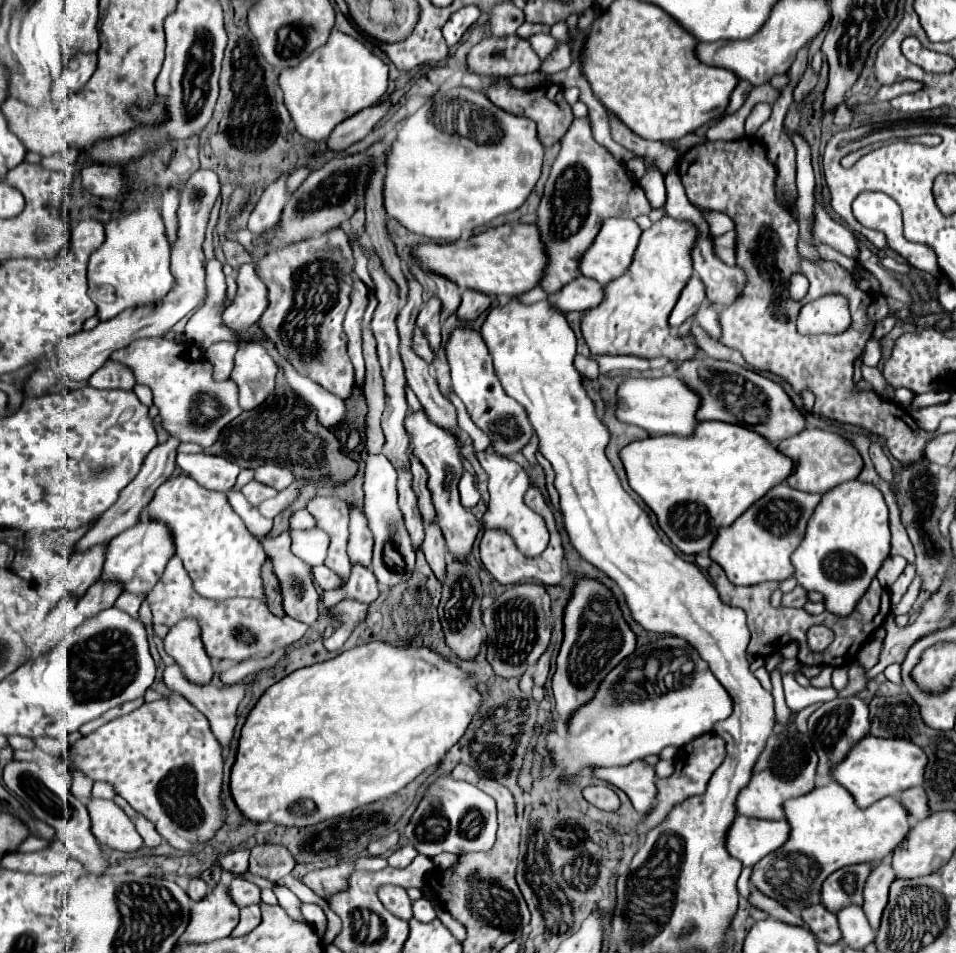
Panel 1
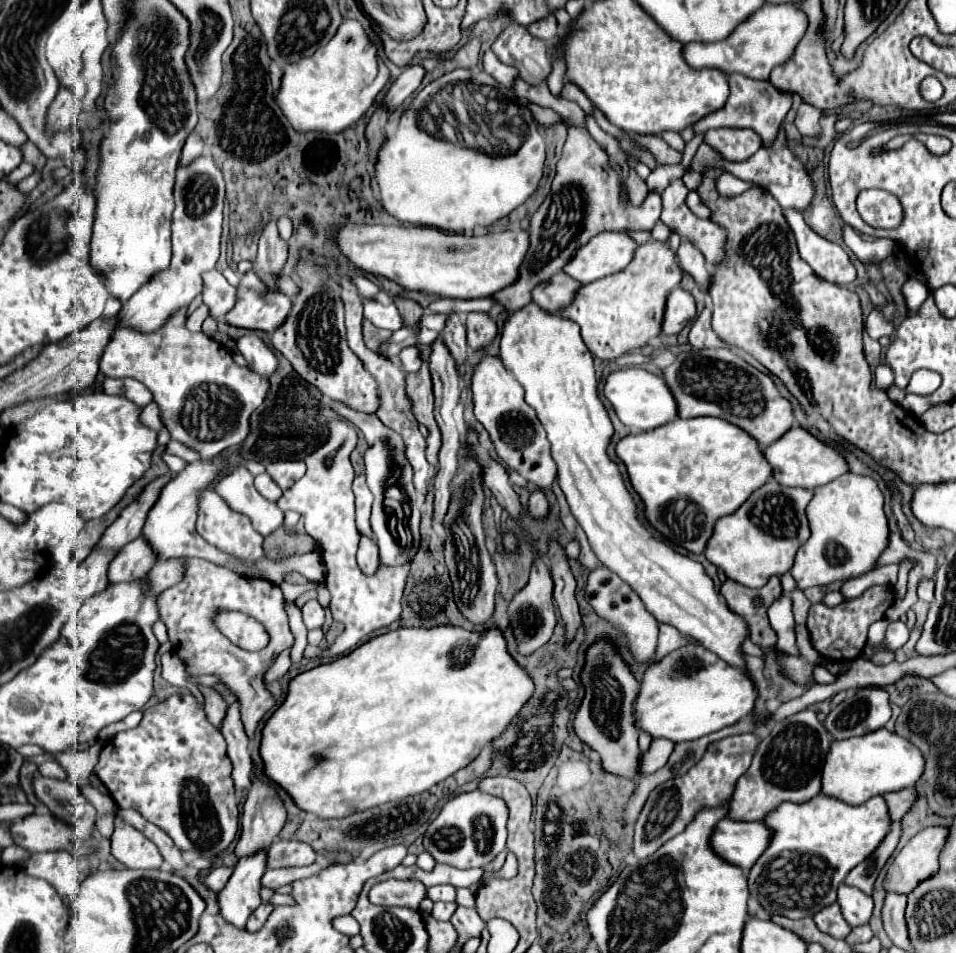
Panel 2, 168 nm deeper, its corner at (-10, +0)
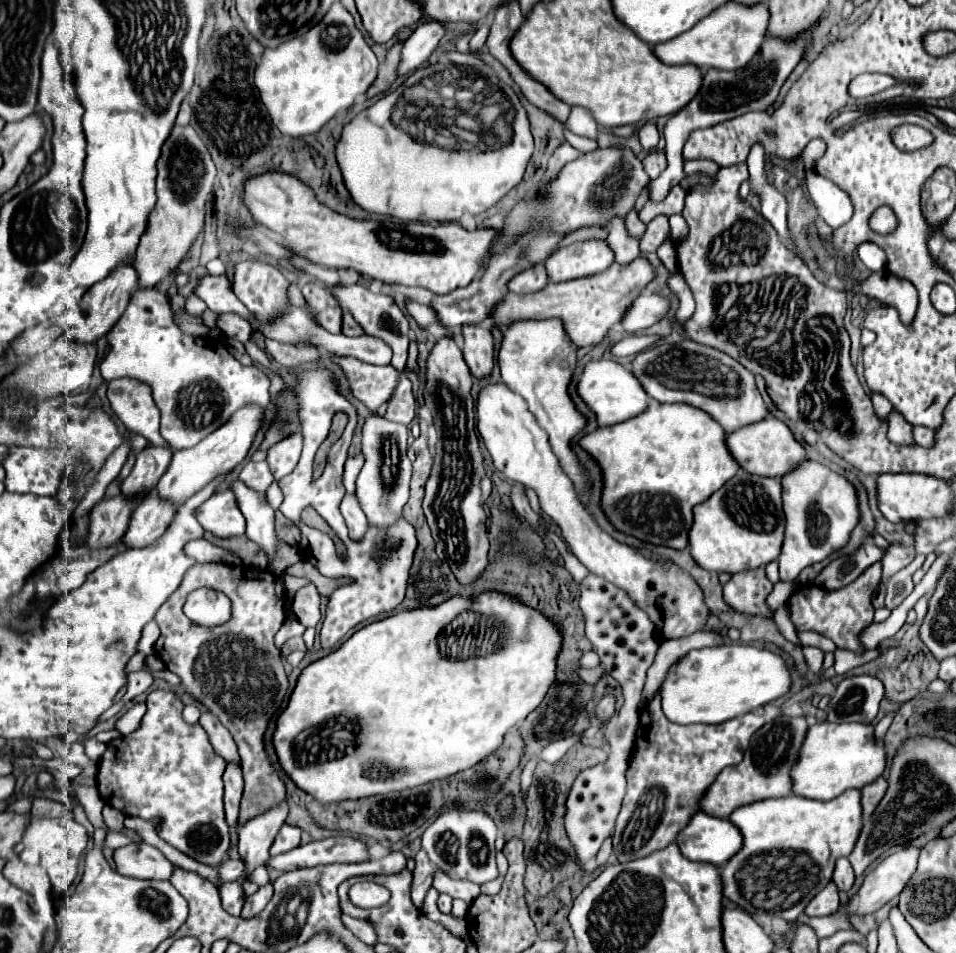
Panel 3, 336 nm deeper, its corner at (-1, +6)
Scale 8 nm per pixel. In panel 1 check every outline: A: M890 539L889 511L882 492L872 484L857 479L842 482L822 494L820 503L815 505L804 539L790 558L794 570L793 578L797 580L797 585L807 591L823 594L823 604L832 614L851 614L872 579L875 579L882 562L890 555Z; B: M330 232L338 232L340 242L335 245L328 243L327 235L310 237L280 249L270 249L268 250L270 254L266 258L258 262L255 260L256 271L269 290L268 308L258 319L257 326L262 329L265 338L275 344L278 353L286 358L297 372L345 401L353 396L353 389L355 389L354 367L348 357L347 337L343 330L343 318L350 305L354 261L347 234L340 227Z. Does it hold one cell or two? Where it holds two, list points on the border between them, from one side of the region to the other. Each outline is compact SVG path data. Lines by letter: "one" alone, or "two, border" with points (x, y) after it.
A: one
B: one

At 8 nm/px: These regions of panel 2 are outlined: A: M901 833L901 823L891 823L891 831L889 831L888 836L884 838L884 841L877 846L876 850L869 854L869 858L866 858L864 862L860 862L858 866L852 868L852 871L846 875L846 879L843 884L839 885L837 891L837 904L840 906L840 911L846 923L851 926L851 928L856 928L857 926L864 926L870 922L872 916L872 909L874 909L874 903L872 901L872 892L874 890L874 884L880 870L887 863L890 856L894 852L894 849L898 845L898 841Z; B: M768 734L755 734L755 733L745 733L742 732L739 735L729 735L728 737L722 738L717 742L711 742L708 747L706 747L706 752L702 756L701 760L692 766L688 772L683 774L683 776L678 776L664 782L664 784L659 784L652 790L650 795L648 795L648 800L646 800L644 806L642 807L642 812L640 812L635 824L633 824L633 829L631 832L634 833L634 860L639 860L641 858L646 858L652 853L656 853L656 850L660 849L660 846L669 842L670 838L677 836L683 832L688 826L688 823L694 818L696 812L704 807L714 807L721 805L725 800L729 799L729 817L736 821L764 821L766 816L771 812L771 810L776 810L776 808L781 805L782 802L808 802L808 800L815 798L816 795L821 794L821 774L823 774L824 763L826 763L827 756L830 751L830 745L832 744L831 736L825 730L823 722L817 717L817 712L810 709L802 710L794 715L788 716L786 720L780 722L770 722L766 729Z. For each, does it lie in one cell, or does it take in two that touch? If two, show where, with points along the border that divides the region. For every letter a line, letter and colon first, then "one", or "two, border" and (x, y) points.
A: two, border (843, 884), (846, 883), (860, 889), (870, 897)
B: two, border (761, 736), (750, 760), (750, 765), (738, 778), (729, 798)

